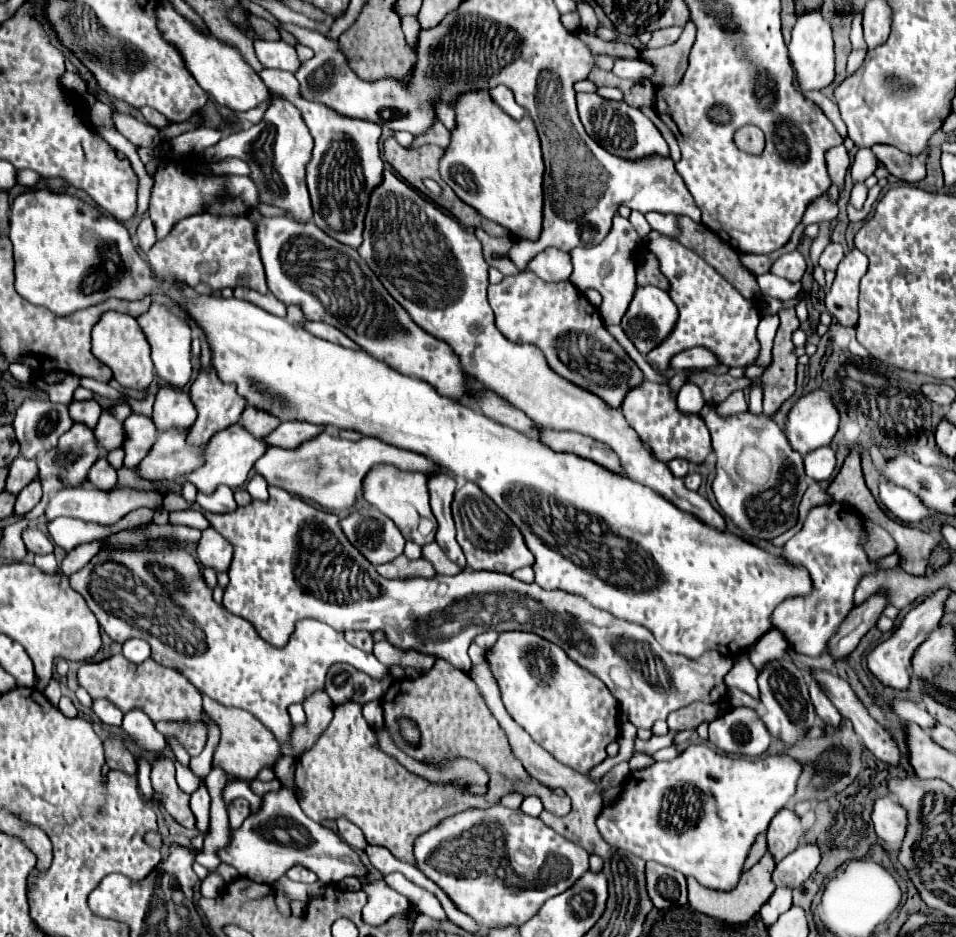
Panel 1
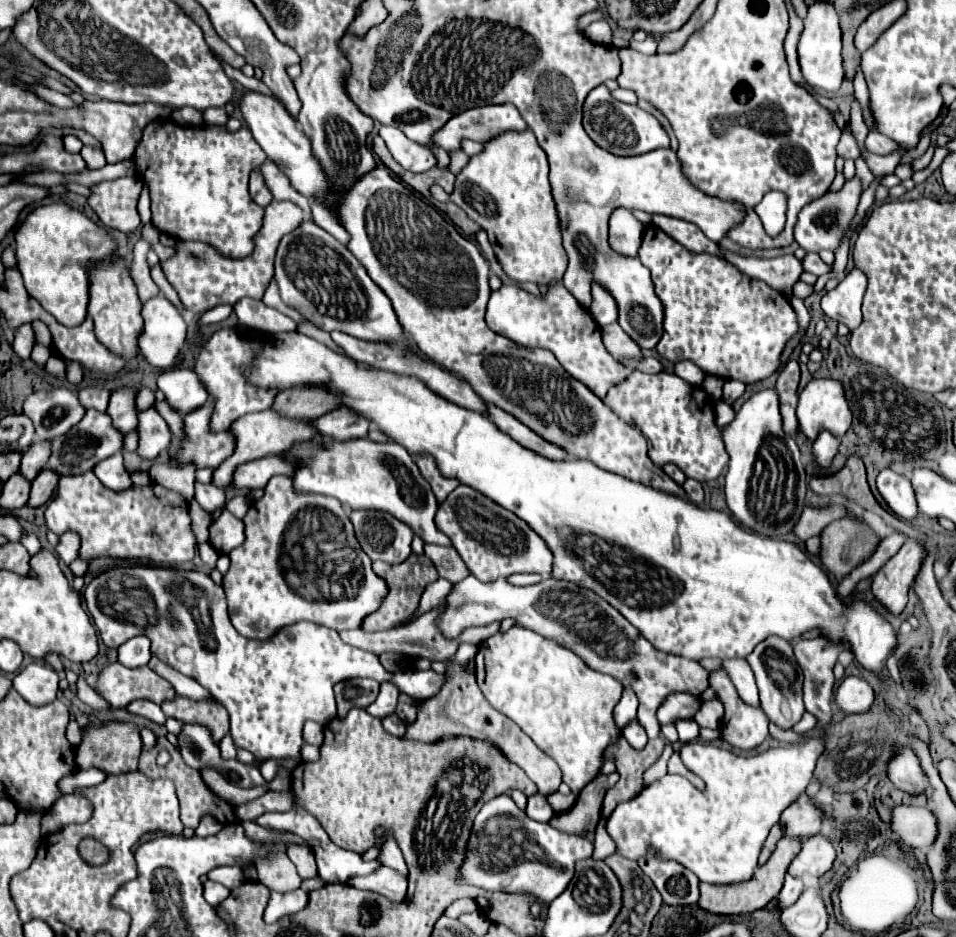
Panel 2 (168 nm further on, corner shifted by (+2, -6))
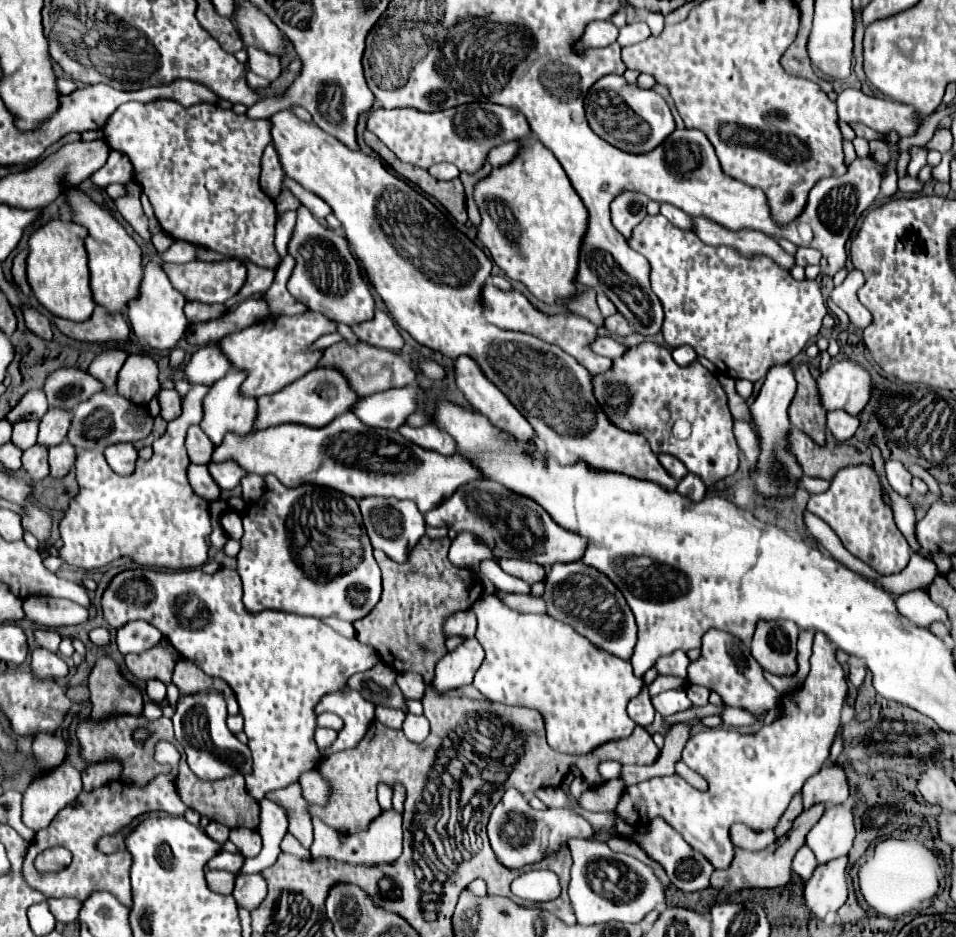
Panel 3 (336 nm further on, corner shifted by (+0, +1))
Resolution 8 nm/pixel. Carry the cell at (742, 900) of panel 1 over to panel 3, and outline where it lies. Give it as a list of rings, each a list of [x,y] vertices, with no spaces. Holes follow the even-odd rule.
[[[811,805],[809,809],[805,809],[793,823],[791,831],[787,831],[787,835],[779,837],[773,845],[761,849],[761,851],[747,851],[741,847],[735,847],[735,859],[727,869],[717,869],[715,875],[711,875],[711,887],[719,889],[719,891],[739,891],[739,889],[749,889],[749,887],[761,887],[761,889],[771,889],[771,887],[781,887],[783,883],[789,883],[791,879],[791,861],[795,857],[795,853],[801,849],[801,845],[805,843],[807,833],[811,831],[811,827],[817,823],[817,819],[823,815],[825,805]]]

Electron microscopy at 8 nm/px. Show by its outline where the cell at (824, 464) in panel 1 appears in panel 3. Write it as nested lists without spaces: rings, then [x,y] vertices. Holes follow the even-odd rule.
[[[829,411],[827,413],[827,429],[835,435],[837,441],[847,441],[855,435],[859,427],[859,417],[849,415],[847,411]]]

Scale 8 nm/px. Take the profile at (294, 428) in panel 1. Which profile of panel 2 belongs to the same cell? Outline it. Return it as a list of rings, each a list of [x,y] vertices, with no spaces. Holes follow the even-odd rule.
[[[339,408],[315,418],[313,426],[317,426],[319,436],[333,438],[335,442],[347,442],[347,438],[365,438],[369,422],[347,408]]]

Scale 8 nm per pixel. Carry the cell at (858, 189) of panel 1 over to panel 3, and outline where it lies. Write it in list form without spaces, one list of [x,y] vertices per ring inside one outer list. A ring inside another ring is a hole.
[[[903,177],[899,179],[899,191],[902,193],[919,193],[925,187],[923,181],[919,181],[919,177]]]

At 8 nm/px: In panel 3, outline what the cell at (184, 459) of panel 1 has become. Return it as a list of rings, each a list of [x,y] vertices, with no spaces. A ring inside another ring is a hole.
[[[231,369],[223,379],[219,379],[219,383],[215,383],[209,391],[209,395],[203,401],[203,409],[205,409],[205,417],[201,421],[203,431],[207,431],[209,439],[219,445],[225,437],[225,433],[235,431],[235,433],[247,433],[253,429],[253,423],[257,419],[257,399],[255,397],[247,397],[239,391],[241,383],[245,379],[245,371],[239,369]]]

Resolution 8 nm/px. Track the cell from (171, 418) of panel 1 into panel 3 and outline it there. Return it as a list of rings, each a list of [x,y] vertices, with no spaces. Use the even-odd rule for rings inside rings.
[[[207,345],[207,347],[197,349],[191,361],[185,363],[181,369],[185,371],[185,377],[191,383],[211,387],[215,381],[227,375],[227,371],[231,369],[231,363],[223,355],[223,351],[219,351],[219,345]]]

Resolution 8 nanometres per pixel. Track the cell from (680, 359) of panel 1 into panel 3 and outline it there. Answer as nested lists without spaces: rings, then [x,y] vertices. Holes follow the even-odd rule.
[[[597,337],[595,343],[591,343],[591,349],[597,353],[597,355],[603,355],[603,357],[609,357],[609,359],[615,359],[619,355],[623,355],[627,351],[625,345],[617,343],[615,339],[611,337]]]

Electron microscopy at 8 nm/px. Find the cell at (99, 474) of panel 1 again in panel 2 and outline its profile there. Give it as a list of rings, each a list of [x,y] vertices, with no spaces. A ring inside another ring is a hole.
[[[113,454],[113,458],[107,458],[105,462],[99,462],[93,468],[93,474],[109,488],[115,492],[127,490],[131,486],[131,478],[123,466],[123,456],[121,454]]]

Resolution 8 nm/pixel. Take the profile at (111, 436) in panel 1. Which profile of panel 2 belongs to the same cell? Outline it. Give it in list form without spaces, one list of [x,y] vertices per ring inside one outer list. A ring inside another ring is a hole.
[[[131,388],[115,390],[109,398],[107,414],[113,418],[113,426],[121,430],[121,434],[129,434],[137,426],[137,410],[135,410],[135,392]]]

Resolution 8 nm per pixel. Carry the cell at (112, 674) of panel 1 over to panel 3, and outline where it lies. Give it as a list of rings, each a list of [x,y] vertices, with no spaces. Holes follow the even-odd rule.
[[[159,643],[145,653],[125,655],[125,665],[137,679],[159,679],[163,683],[169,683],[175,667],[175,655]]]

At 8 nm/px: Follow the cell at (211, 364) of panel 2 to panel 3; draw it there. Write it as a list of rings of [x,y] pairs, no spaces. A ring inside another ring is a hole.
[[[305,311],[303,315],[277,315],[267,317],[243,331],[231,333],[221,339],[219,347],[227,355],[233,367],[247,371],[247,379],[241,385],[243,395],[271,395],[281,387],[293,383],[307,371],[315,369],[323,357],[323,351],[313,351],[311,345],[327,333],[335,333],[337,323],[323,313]]]

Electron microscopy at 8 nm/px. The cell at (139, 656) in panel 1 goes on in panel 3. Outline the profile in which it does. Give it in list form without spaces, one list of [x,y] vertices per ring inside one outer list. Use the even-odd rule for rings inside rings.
[[[131,621],[117,629],[117,647],[123,655],[143,653],[161,641],[161,631],[147,621]]]

